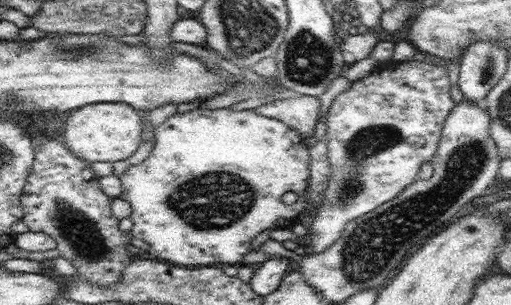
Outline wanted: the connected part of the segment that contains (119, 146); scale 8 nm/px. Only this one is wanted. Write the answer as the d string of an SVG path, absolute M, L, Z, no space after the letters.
M125 103L86 104L83 108L72 111L64 128L62 139L66 148L89 163L127 159L135 154L143 138L139 110Z

